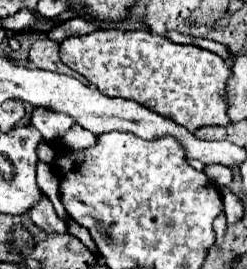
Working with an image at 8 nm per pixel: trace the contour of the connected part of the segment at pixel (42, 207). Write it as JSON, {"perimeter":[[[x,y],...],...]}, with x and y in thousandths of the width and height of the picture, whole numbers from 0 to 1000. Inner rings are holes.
{"perimeter":[[[174,725],[166,732],[166,747],[117,784],[117,807],[126,807],[126,822],[166,851],[166,859],[182,859],[182,866],[271,866],[271,836],[231,807],[231,792],[223,792],[223,777],[215,777],[215,762],[206,762],[206,747],[198,747],[198,732],[190,725]]]}

